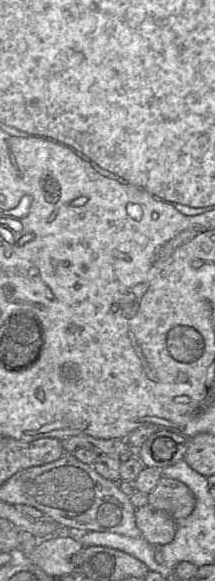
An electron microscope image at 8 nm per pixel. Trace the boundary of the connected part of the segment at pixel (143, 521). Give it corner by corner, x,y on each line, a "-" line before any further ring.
145,505
136,508
135,519
136,526
149,543
166,545
173,541
177,524
167,513

